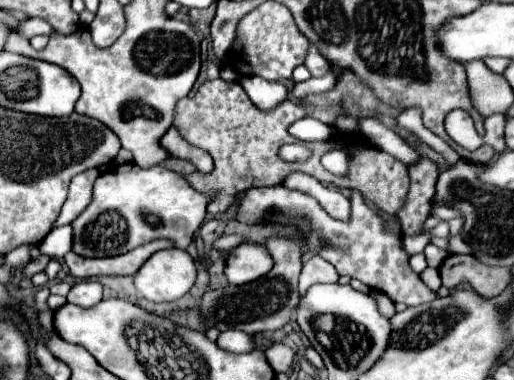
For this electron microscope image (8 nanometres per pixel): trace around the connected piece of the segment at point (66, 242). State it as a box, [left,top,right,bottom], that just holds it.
[40,224,73,258]

